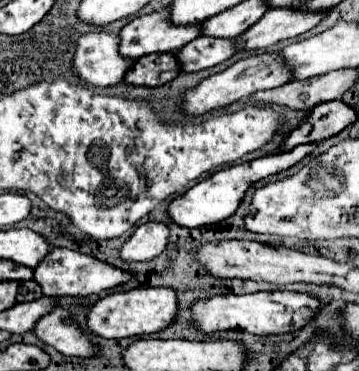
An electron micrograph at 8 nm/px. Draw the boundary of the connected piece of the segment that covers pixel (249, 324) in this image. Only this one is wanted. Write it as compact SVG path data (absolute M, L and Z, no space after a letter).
M257 291L251 295L217 295L207 301L199 301L193 307L195 327L205 333L241 329L253 335L277 335L287 331L299 331L303 325L319 315L321 303L311 293L293 291Z

